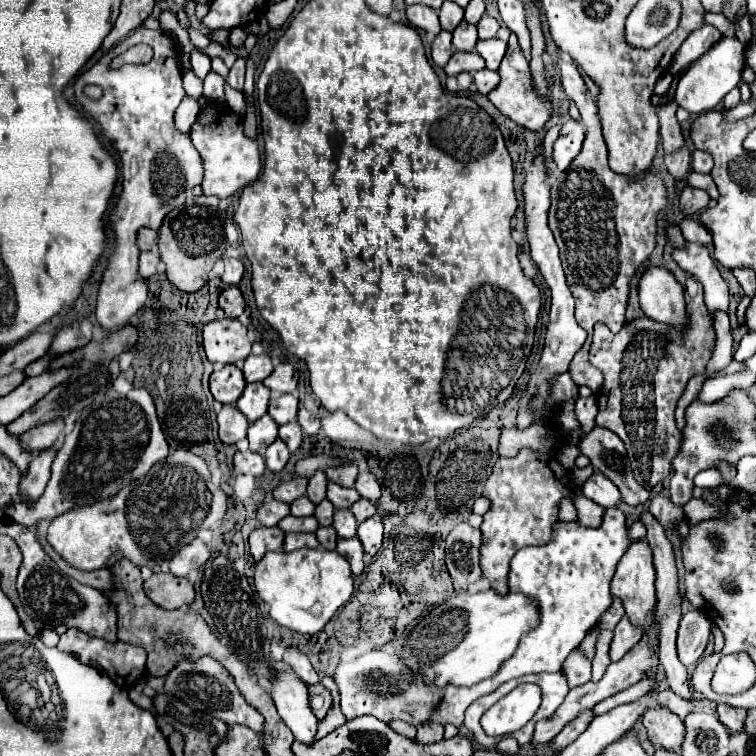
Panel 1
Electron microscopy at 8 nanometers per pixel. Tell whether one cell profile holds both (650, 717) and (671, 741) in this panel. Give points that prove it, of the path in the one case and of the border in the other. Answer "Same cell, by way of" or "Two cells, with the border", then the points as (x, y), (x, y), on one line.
Same cell, by way of (659, 728)

